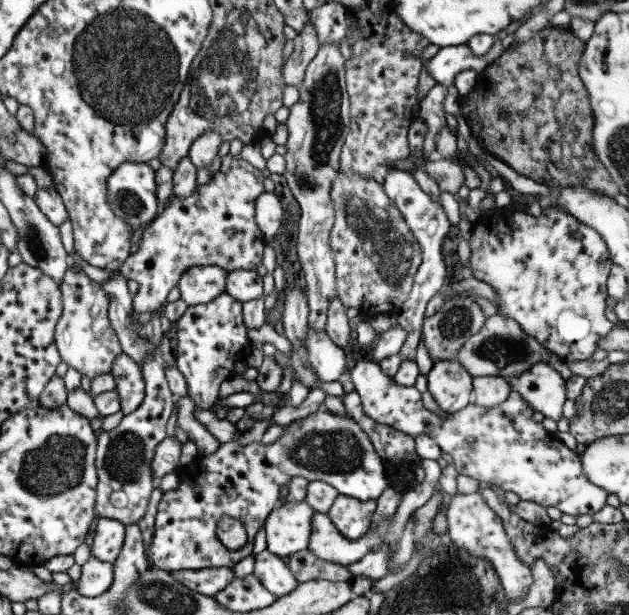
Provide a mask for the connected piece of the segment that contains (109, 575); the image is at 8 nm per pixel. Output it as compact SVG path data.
M92 555L80 566L80 575L71 585L86 598L95 598L107 591L113 579L113 564L99 561Z

